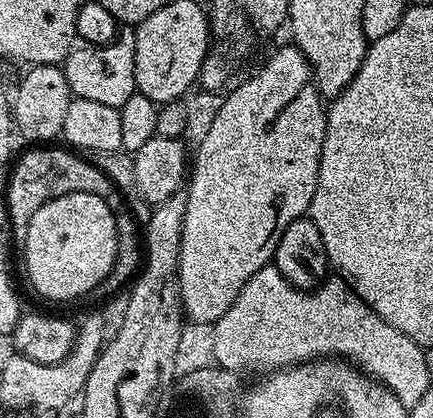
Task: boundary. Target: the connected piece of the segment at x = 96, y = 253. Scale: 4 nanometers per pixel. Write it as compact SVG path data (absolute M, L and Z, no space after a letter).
M69 193L44 203L40 207L40 211L36 211L36 215L32 215L32 219L26 225L24 240L26 240L26 273L30 276L30 285L40 296L47 297L50 301L74 301L77 297L84 296L85 293L87 295L93 294L95 287L108 275L108 271L112 271L114 260L118 254L118 232L113 211L108 207L105 197L97 197L87 193Z

